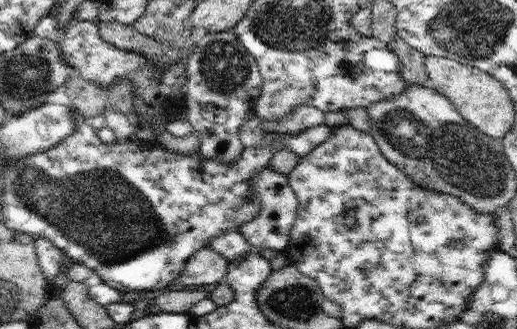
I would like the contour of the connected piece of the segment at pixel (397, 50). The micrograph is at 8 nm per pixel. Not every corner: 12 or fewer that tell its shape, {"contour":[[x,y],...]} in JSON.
{"contour":[[398,36],[389,46],[407,86],[429,79],[425,55]]}

